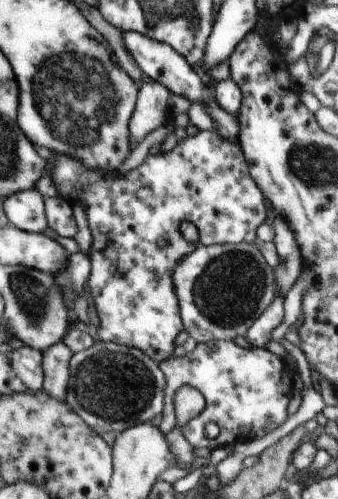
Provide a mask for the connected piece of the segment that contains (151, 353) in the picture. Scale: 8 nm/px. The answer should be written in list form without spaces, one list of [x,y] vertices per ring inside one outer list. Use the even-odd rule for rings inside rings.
[[[211,128],[209,131],[198,131],[195,136],[187,135],[185,140],[178,142],[171,152],[159,152],[155,155],[149,153],[147,159],[141,166],[133,168],[133,170],[127,172],[127,174],[115,174],[114,171],[105,172],[105,170],[89,170],[89,168],[85,168],[79,160],[73,160],[71,156],[59,154],[59,156],[55,157],[55,162],[53,162],[51,176],[53,176],[53,186],[55,186],[55,190],[57,190],[61,197],[68,199],[73,206],[75,204],[83,204],[83,208],[85,208],[85,216],[87,216],[87,222],[89,222],[89,228],[92,234],[92,244],[88,252],[91,270],[88,276],[87,291],[89,292],[89,297],[93,298],[95,308],[97,308],[98,312],[100,322],[97,328],[98,340],[101,342],[122,344],[128,347],[138,348],[147,354],[151,360],[157,362],[157,364],[173,356],[176,347],[176,338],[184,329],[172,277],[173,268],[179,264],[179,260],[191,254],[199,245],[211,246],[224,243],[255,243],[258,239],[257,228],[266,220],[267,209],[265,206],[265,196],[263,196],[261,189],[257,186],[256,181],[253,180],[249,172],[248,164],[241,147],[238,144],[230,143],[224,138],[221,138],[217,132],[215,132],[214,128]],[[184,221],[192,222],[197,228],[199,234],[199,241],[197,243],[185,240],[181,234],[180,225]],[[160,238],[165,239],[168,245],[164,247],[159,246],[158,240]]]

